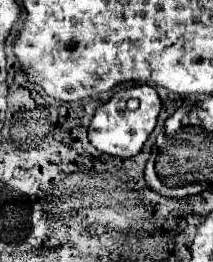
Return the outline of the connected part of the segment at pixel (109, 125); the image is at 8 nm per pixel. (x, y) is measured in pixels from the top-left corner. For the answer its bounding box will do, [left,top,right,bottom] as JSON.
[89,86,161,158]

